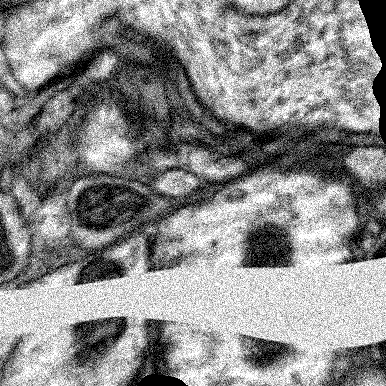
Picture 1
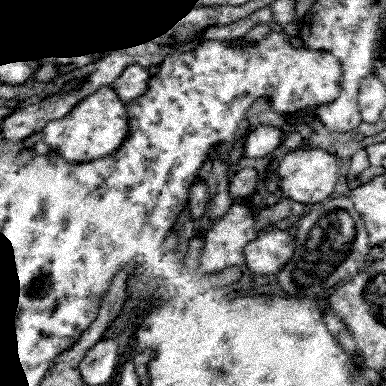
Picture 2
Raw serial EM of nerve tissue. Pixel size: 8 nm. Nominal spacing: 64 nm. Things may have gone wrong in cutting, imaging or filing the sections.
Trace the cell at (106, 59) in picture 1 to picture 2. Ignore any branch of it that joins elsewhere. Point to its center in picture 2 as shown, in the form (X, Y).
(261, 142)

